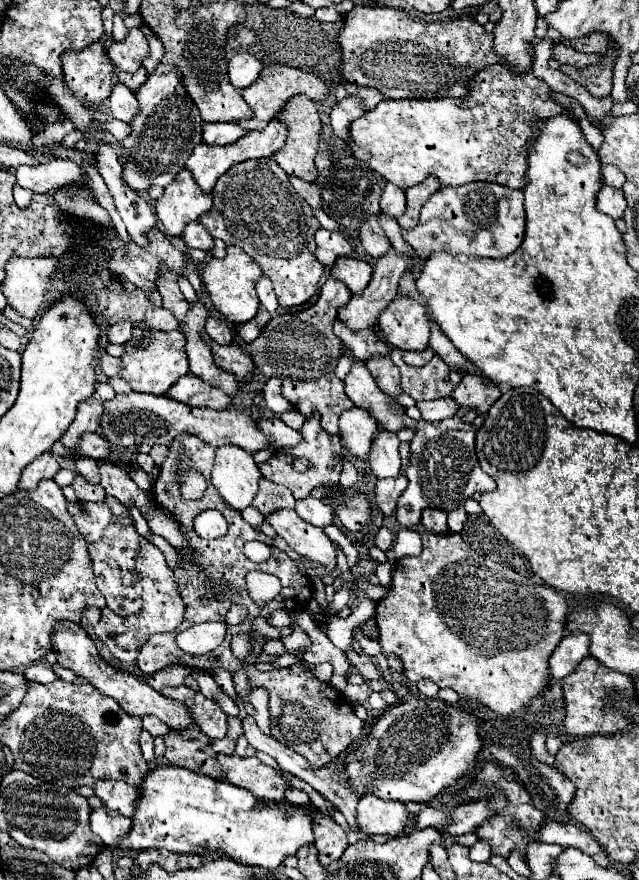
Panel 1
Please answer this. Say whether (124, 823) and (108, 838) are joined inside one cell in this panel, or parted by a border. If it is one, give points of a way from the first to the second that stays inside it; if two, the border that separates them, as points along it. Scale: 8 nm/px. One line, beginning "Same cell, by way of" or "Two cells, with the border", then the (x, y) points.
Same cell, by way of (116, 828)

